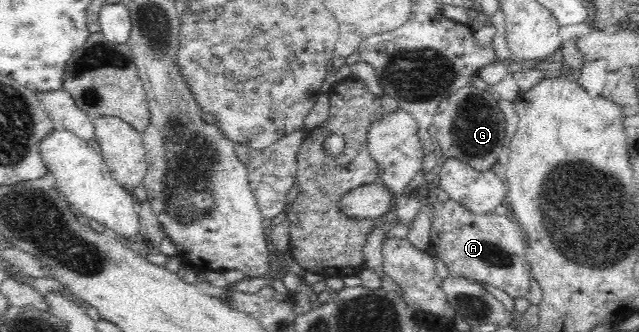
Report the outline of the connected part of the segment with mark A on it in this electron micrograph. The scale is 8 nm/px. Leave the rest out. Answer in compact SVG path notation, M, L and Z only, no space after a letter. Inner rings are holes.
M456 201L434 203L432 223L430 223L430 246L434 255L443 261L452 277L464 277L486 283L508 293L512 298L526 297L532 279L526 264L526 251L523 237L508 217L497 215L494 211L488 215L477 215Z

